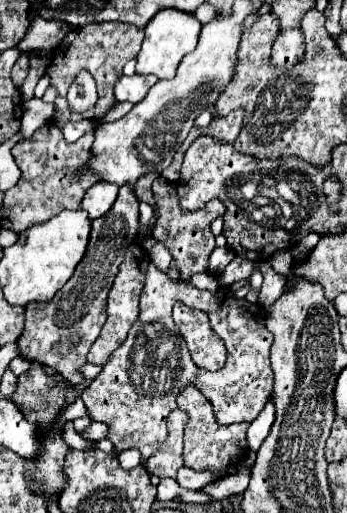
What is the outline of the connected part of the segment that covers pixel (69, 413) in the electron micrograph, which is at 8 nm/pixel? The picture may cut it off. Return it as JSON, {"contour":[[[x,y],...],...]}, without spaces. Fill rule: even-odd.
{"contour":[[[79,399],[79,401],[75,401],[75,403],[71,403],[69,405],[69,409],[65,409],[63,411],[63,417],[61,419],[77,419],[77,417],[91,417],[89,415],[89,409],[85,409],[85,403]]]}

